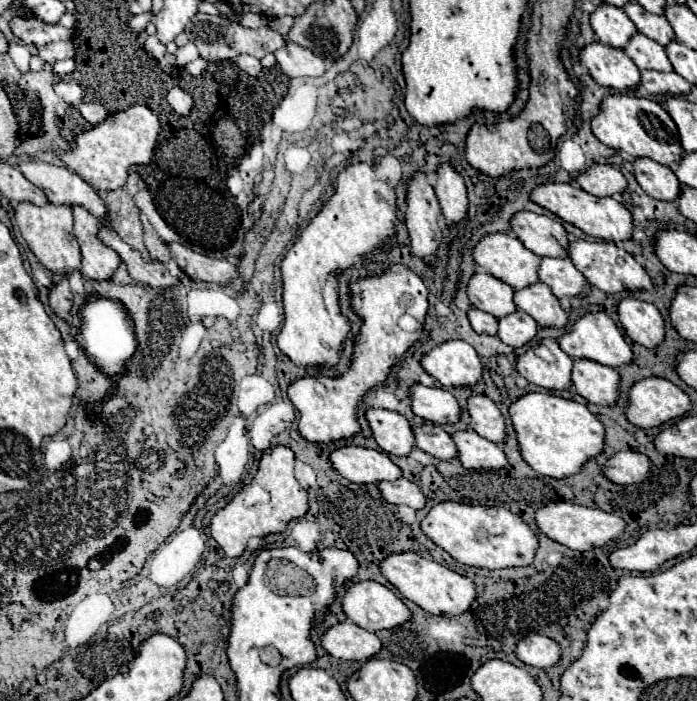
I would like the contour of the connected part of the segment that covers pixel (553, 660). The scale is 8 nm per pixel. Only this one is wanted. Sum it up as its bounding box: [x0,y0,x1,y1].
[516,634,562,668]

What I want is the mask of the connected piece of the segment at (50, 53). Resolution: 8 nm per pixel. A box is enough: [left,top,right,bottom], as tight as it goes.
[38,42,74,64]

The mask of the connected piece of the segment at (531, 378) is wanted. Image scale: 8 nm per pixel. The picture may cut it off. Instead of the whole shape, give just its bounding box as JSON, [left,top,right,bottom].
[516,340,572,390]

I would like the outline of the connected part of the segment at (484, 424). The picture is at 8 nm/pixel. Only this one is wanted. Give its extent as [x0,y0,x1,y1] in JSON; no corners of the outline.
[468,396,506,444]

